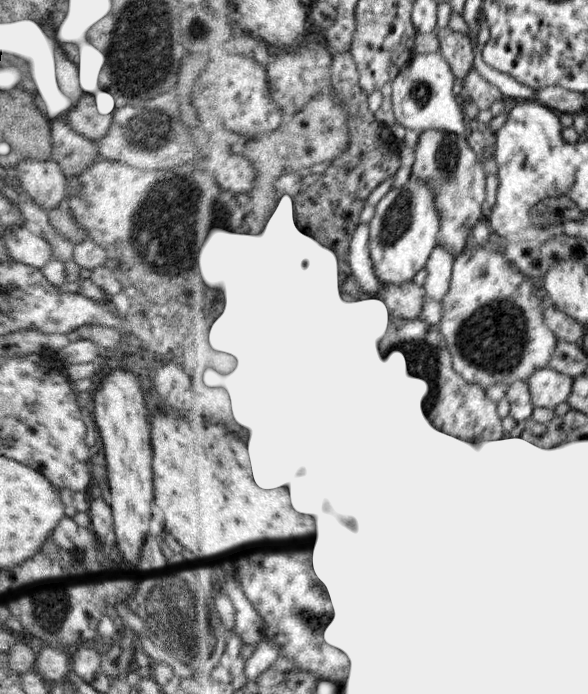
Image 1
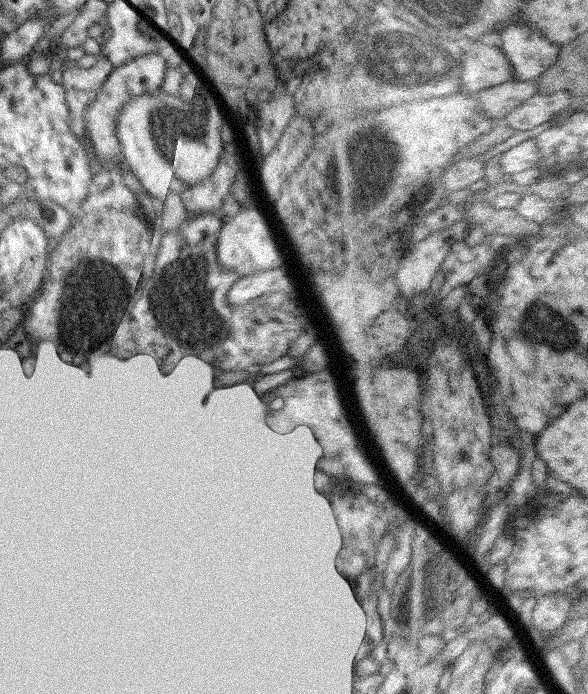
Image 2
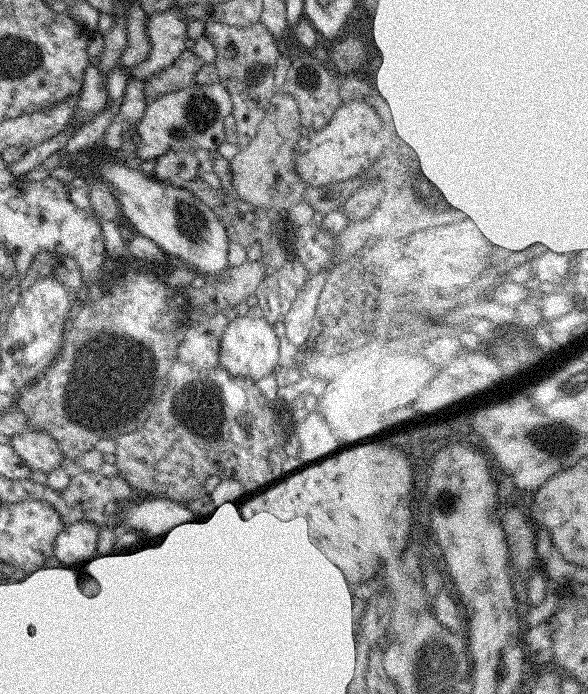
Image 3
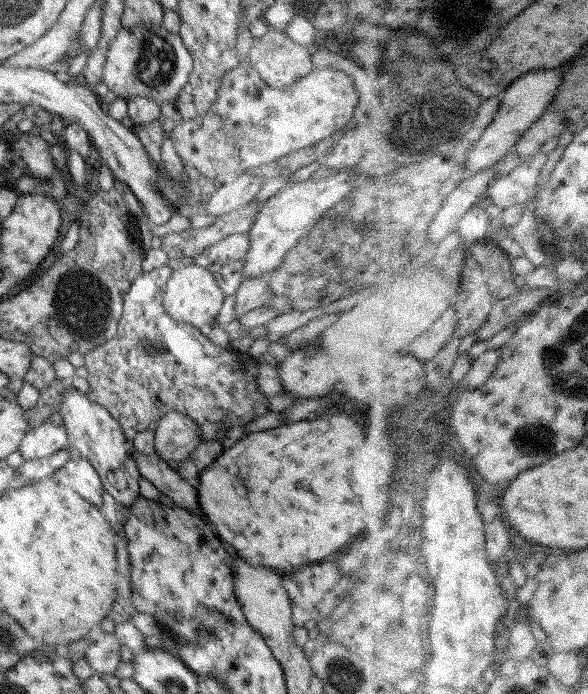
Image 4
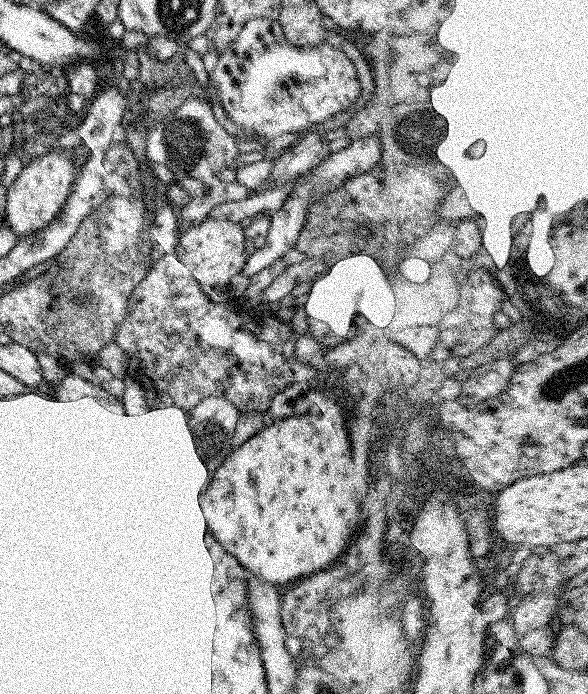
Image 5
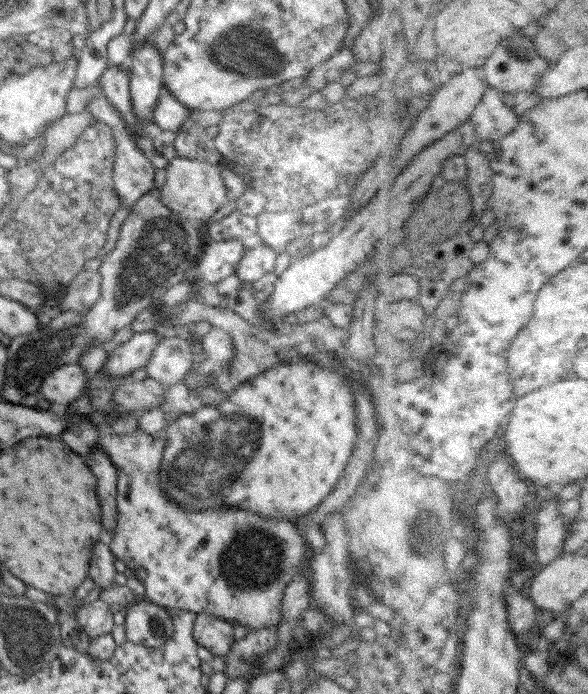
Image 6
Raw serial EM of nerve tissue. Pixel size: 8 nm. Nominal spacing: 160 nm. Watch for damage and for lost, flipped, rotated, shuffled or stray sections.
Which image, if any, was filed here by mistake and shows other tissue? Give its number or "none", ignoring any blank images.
none

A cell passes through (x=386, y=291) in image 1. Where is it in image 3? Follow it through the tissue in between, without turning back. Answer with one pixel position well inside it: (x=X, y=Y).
(x=236, y=285)

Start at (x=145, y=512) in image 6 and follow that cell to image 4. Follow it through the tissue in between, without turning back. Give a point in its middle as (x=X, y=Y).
(x=183, y=574)

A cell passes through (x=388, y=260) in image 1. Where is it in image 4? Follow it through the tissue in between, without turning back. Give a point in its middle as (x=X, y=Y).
(x=122, y=152)

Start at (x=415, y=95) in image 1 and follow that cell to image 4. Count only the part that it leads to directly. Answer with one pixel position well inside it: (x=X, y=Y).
(x=153, y=64)

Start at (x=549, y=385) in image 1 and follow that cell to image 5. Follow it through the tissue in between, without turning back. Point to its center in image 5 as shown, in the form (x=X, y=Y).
(x=20, y=362)

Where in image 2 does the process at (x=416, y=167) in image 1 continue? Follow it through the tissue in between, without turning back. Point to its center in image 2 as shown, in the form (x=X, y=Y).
(x=143, y=75)

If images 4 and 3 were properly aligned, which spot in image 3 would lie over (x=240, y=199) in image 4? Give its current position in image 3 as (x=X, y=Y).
(x=283, y=228)

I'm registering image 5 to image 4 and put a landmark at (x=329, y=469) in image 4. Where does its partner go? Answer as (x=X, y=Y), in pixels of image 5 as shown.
(x=333, y=469)

